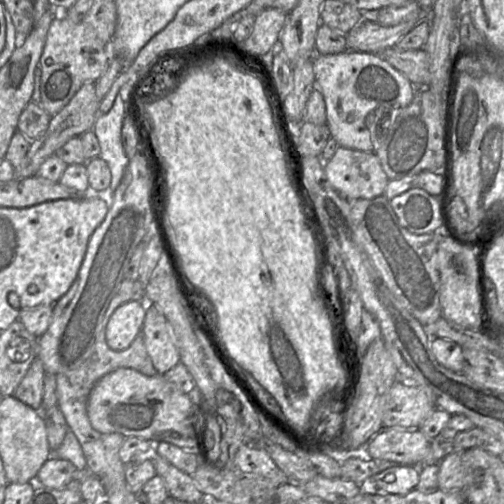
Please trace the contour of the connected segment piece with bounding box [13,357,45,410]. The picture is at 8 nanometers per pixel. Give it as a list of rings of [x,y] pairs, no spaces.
[[[36,357],[16,387],[13,396],[35,410],[41,410],[44,375],[43,364]]]

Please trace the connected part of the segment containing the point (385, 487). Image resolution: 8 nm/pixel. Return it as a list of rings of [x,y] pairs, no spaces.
[[[393,465],[375,475],[375,485],[387,494],[406,495],[419,482],[419,466]]]

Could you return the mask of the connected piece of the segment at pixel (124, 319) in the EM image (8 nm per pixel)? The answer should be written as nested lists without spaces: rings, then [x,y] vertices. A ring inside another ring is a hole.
[[[129,301],[119,306],[106,326],[106,341],[114,351],[127,349],[141,333],[146,315],[146,301]]]

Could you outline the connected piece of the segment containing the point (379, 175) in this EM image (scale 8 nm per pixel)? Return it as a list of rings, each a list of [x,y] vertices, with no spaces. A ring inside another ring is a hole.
[[[339,146],[332,158],[324,162],[324,173],[332,187],[347,200],[372,199],[383,195],[388,177],[374,152]]]

